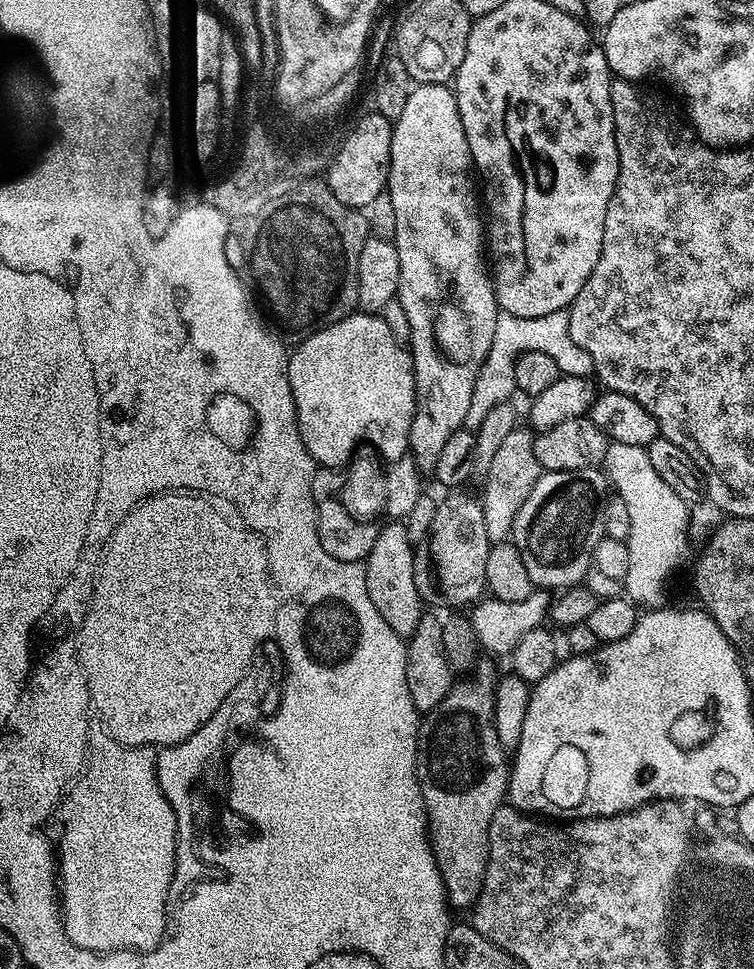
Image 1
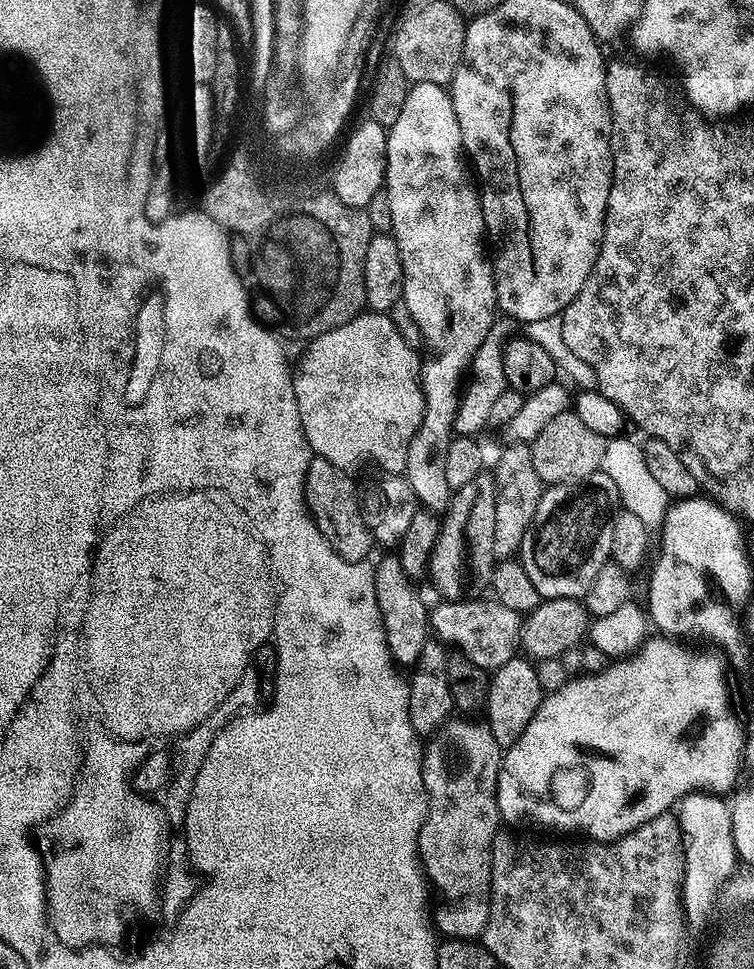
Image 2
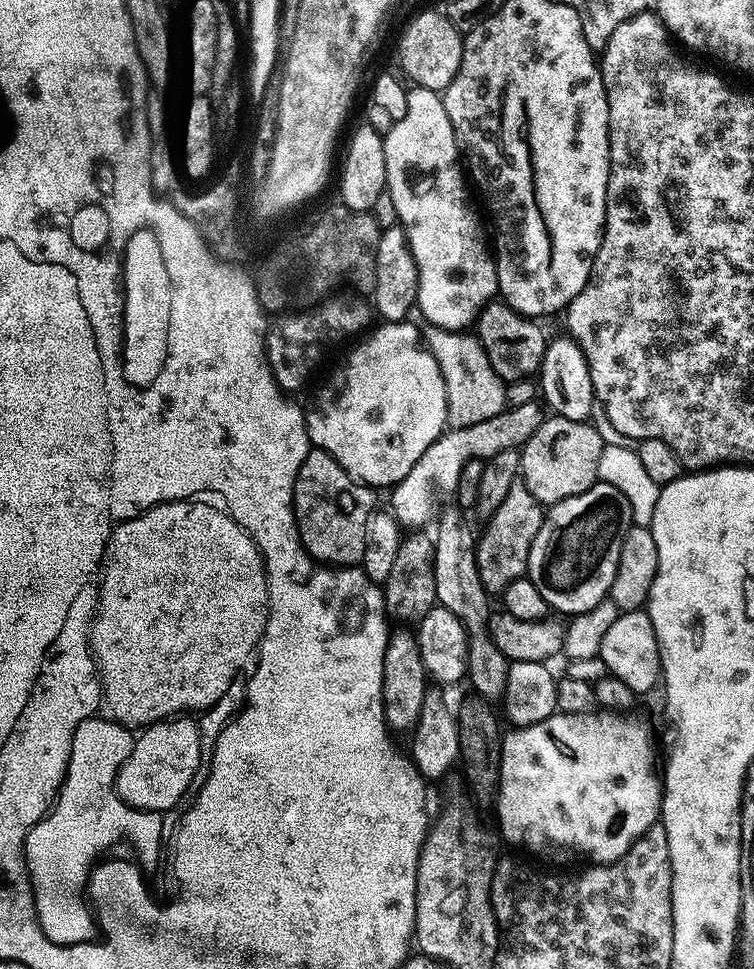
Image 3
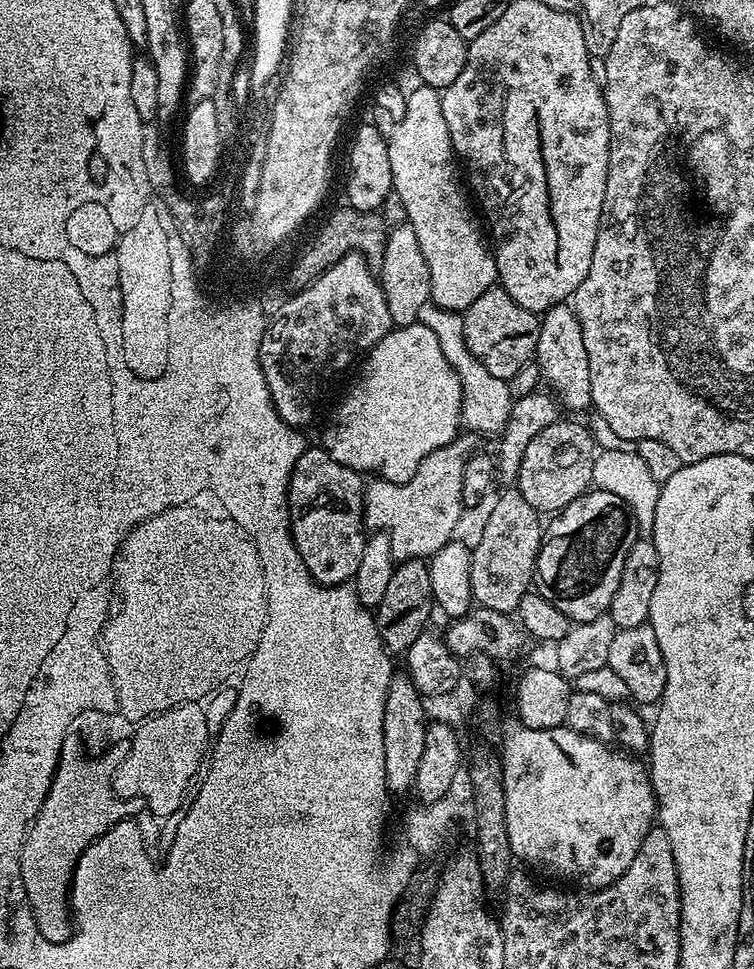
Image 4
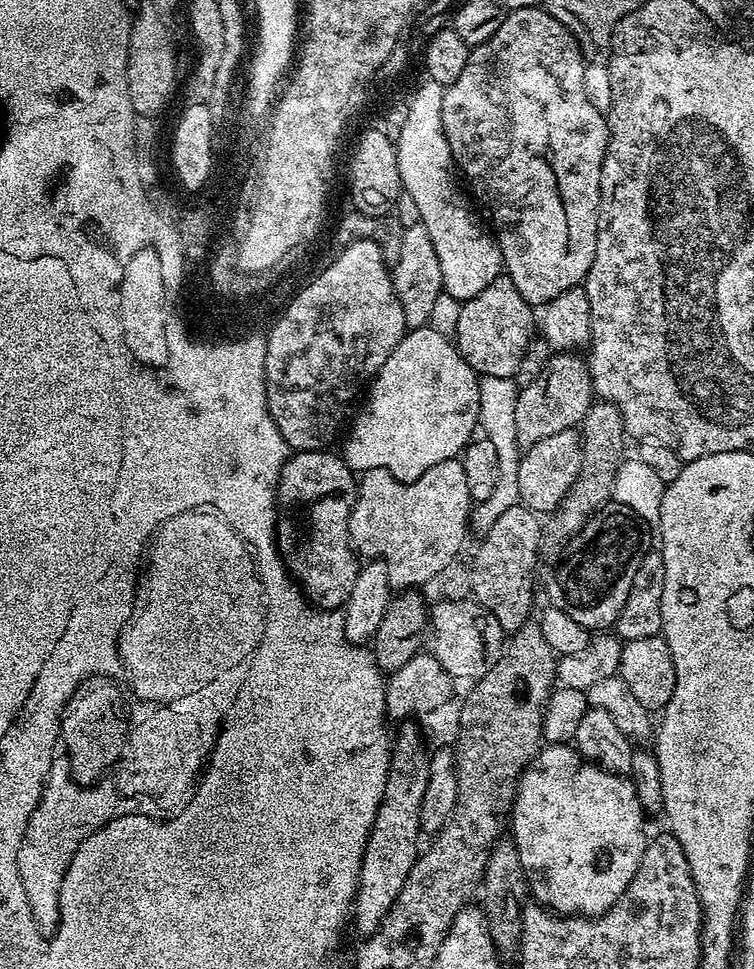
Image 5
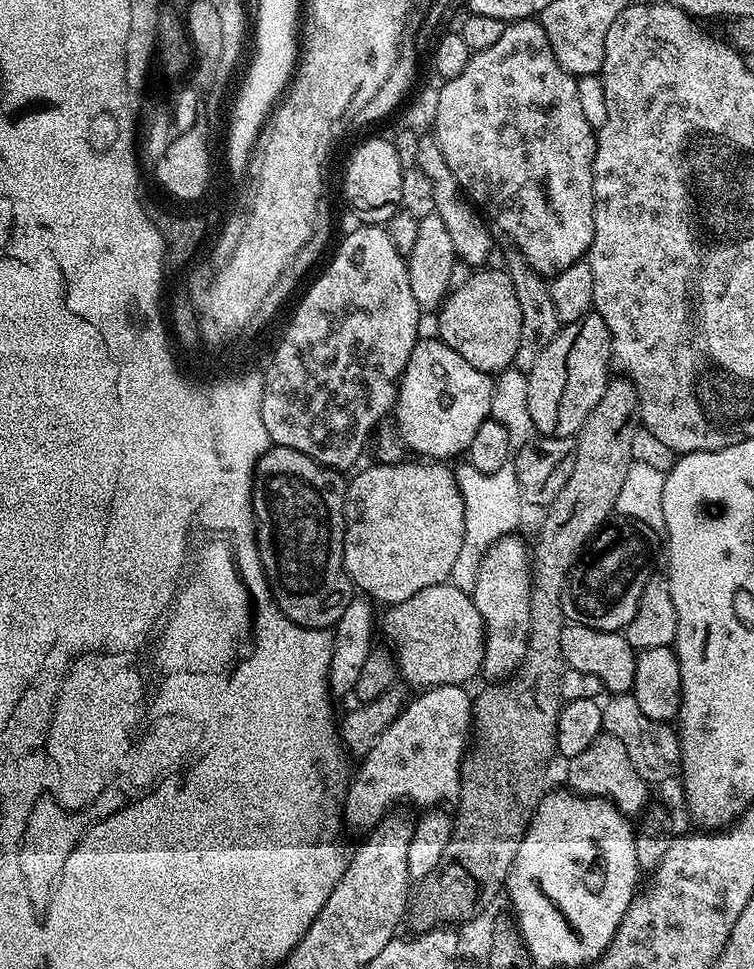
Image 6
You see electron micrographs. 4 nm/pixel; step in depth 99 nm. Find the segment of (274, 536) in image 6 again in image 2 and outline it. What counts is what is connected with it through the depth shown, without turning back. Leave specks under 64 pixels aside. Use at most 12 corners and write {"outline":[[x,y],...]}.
{"outline":[[313,455],[304,503],[339,556],[374,548],[352,478]]}

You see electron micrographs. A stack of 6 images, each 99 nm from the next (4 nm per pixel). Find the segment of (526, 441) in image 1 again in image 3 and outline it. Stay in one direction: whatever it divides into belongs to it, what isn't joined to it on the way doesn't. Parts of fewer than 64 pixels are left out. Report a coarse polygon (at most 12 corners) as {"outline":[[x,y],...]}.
{"outline":[[522,482],[478,536],[484,588],[500,594],[527,573],[544,521]]}

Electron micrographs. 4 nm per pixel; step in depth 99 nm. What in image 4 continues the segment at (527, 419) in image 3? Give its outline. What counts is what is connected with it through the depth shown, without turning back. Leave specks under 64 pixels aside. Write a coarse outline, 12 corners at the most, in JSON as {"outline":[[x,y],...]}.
{"outline":[[460,434],[414,478],[376,478],[365,525],[393,561],[427,561],[457,535],[462,473],[477,451]]}

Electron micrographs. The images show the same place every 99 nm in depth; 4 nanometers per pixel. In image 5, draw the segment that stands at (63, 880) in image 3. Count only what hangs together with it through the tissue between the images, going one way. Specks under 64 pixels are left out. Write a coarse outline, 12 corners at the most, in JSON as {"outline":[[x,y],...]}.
{"outline":[[51,765],[24,826],[28,915],[57,935],[56,884],[105,813]]}

